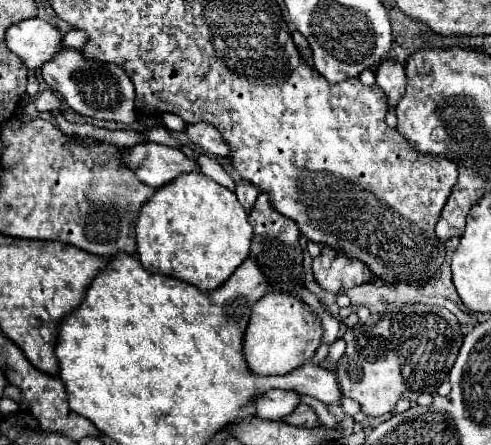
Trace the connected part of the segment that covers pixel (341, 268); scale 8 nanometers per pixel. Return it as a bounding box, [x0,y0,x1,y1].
[313,246,377,294]

